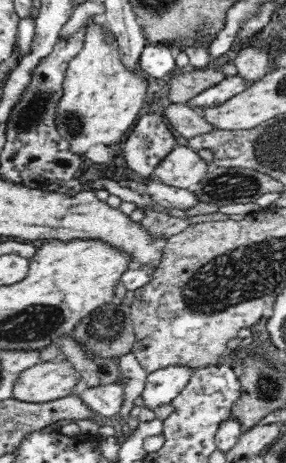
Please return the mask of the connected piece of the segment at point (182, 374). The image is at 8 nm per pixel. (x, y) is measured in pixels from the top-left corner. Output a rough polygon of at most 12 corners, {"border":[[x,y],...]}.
{"border":[[170,366],[150,372],[141,393],[153,411],[170,404],[194,370]]}

